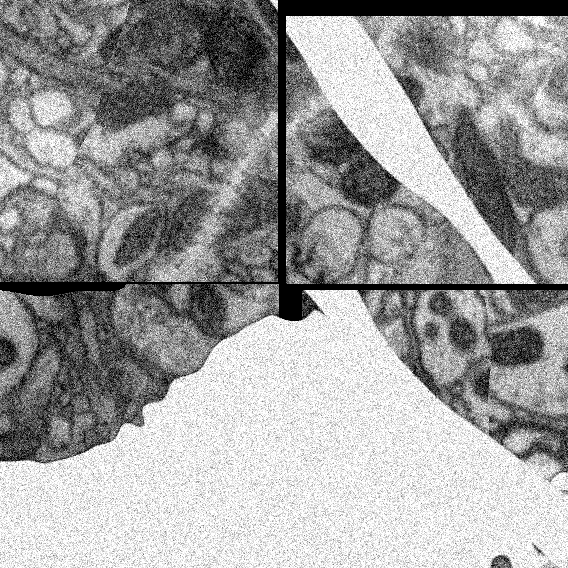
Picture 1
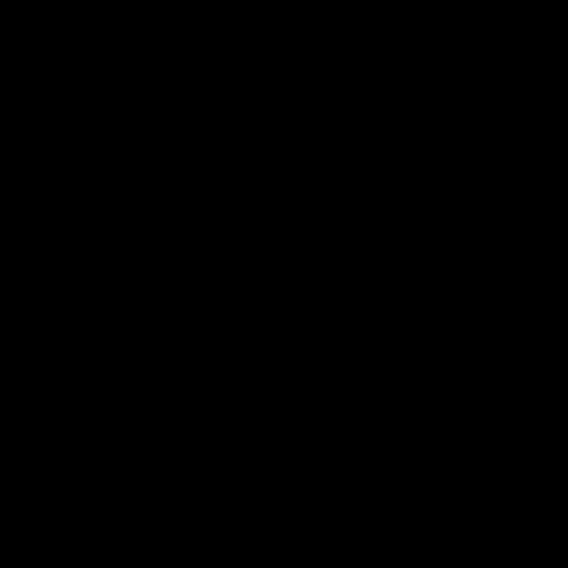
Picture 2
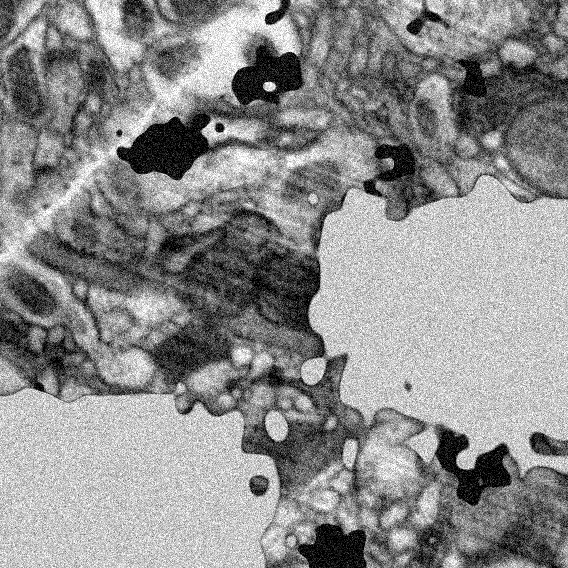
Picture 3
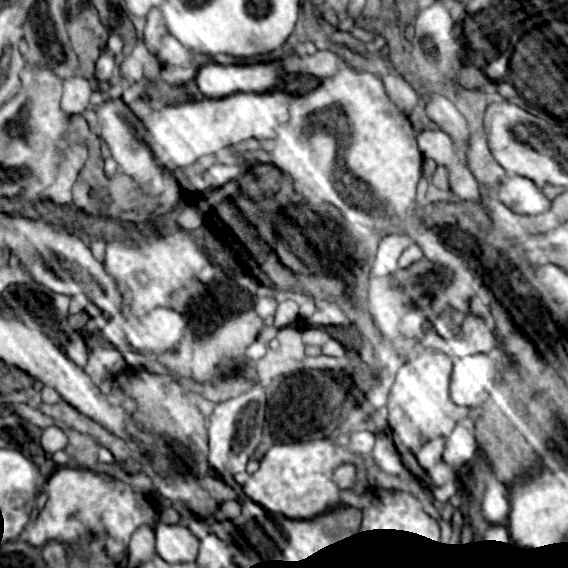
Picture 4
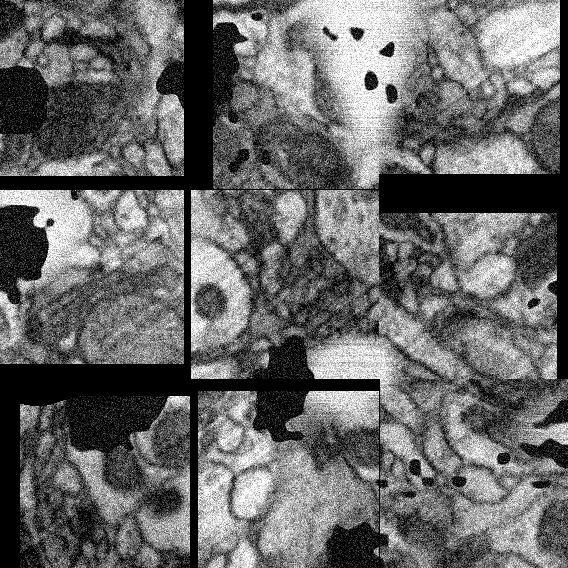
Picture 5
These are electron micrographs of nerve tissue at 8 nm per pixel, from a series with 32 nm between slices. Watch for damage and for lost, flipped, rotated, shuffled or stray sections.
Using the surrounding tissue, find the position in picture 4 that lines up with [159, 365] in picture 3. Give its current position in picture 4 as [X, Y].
[184, 322]

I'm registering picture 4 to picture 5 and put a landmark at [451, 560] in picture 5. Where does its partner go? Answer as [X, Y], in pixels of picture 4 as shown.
[490, 270]

